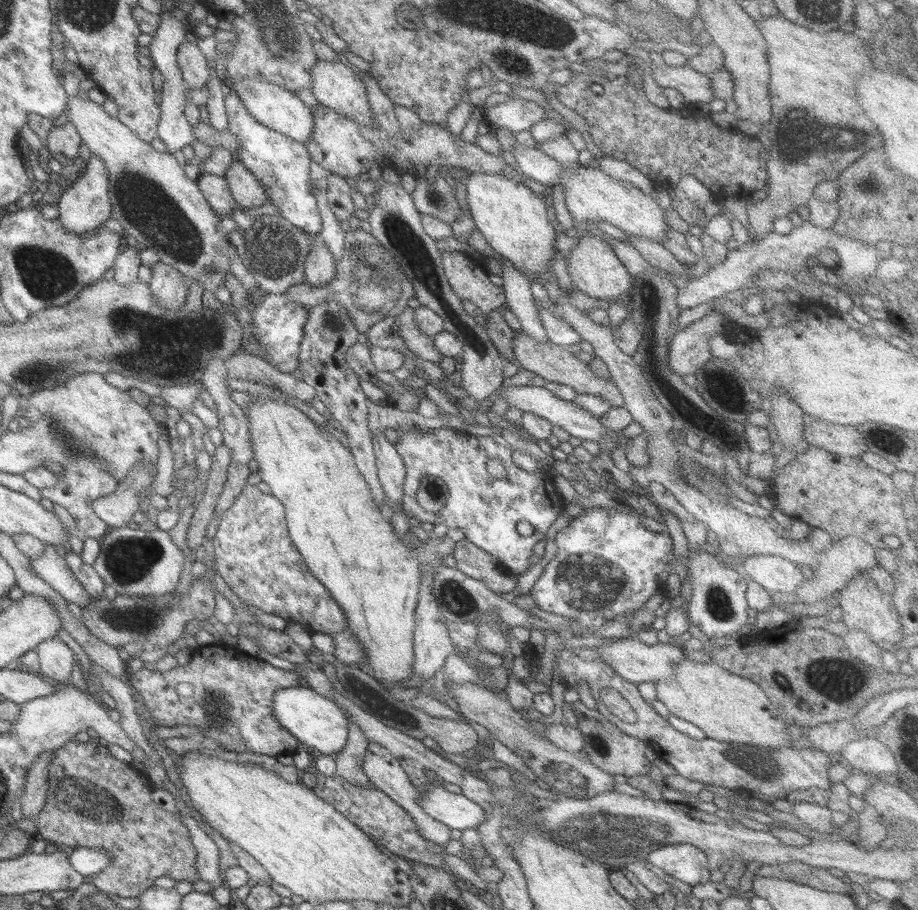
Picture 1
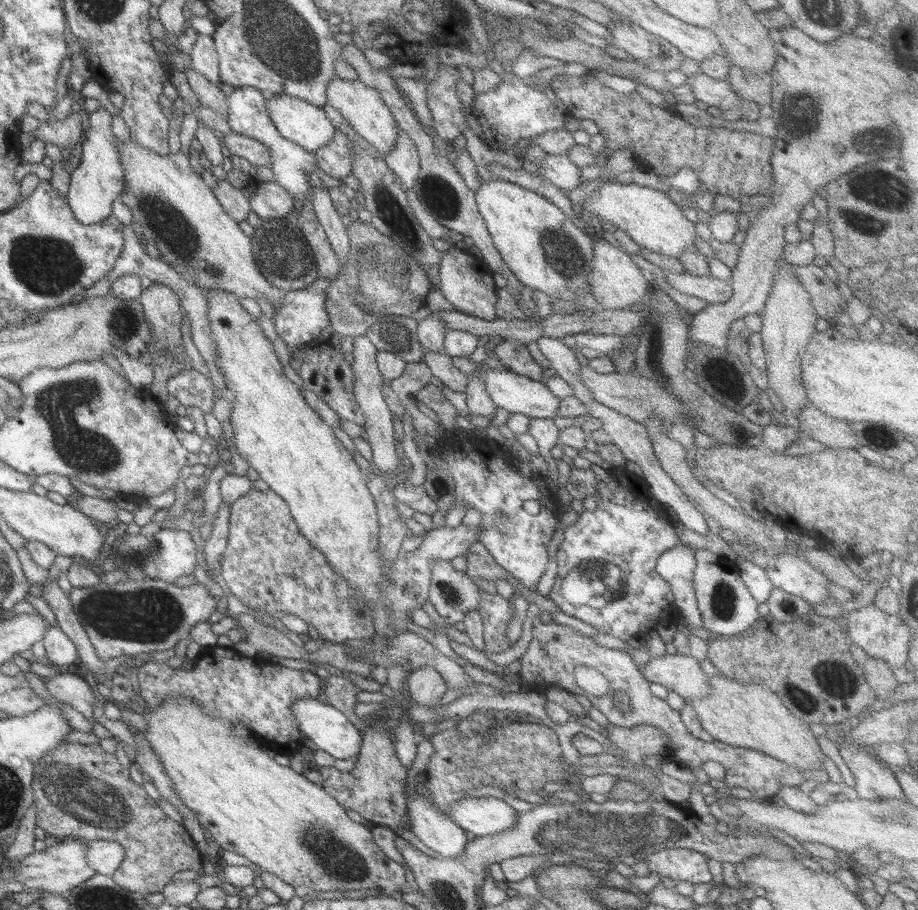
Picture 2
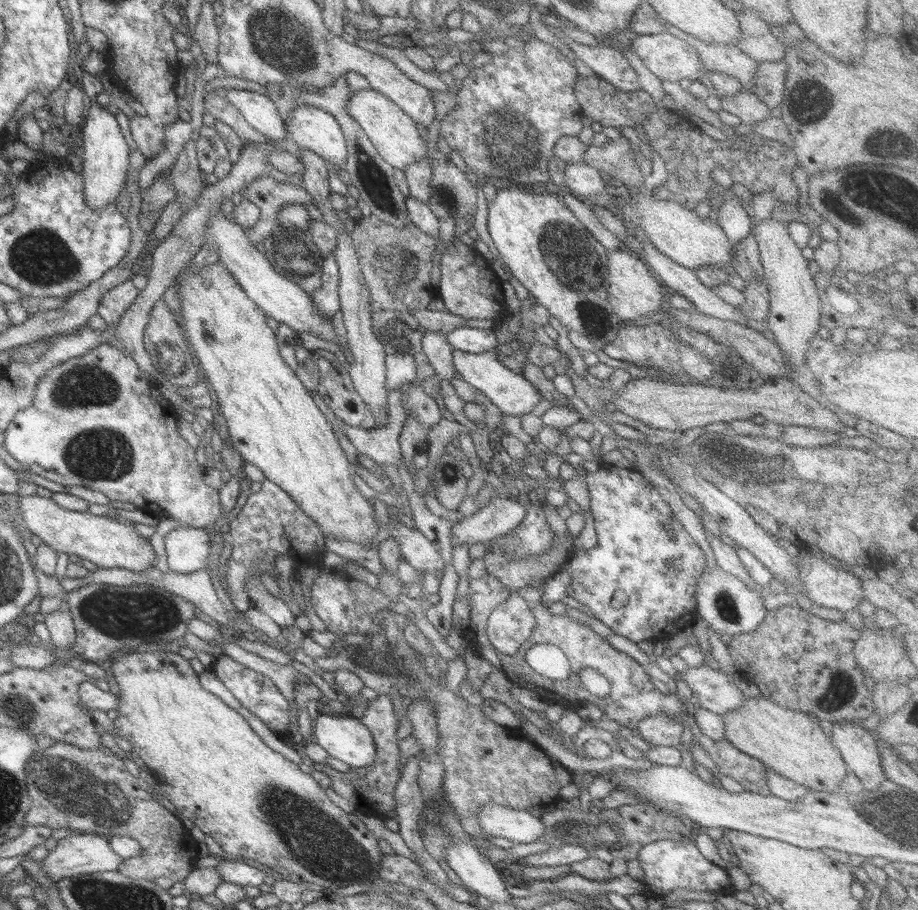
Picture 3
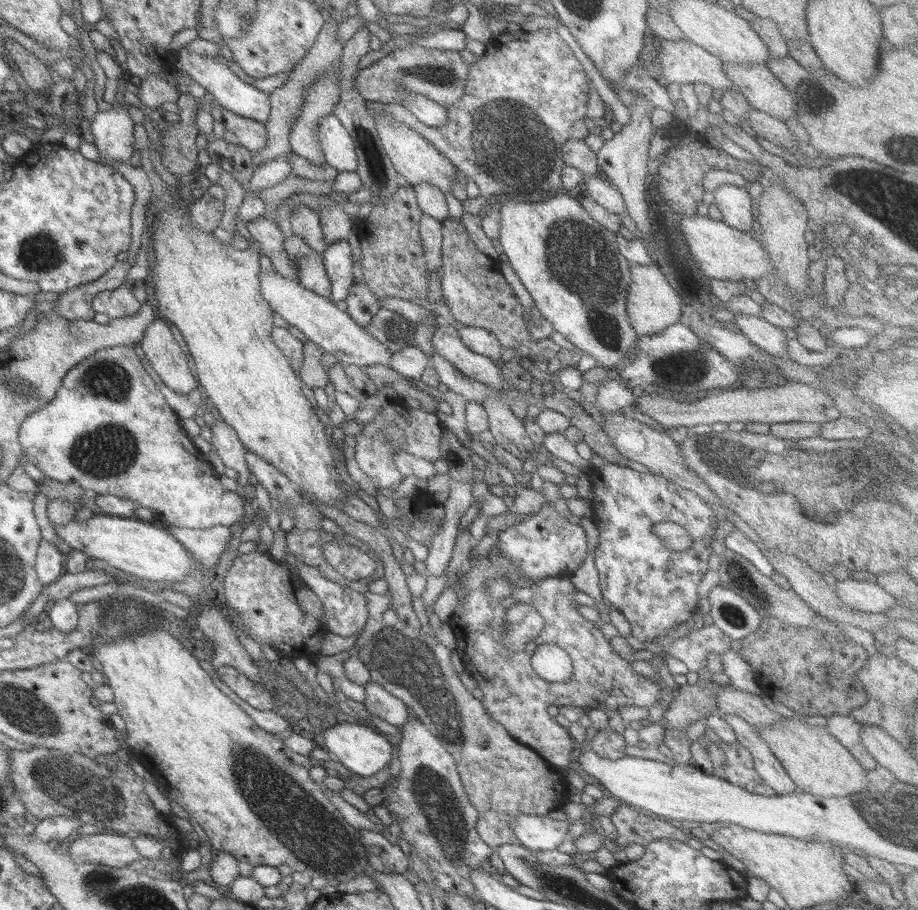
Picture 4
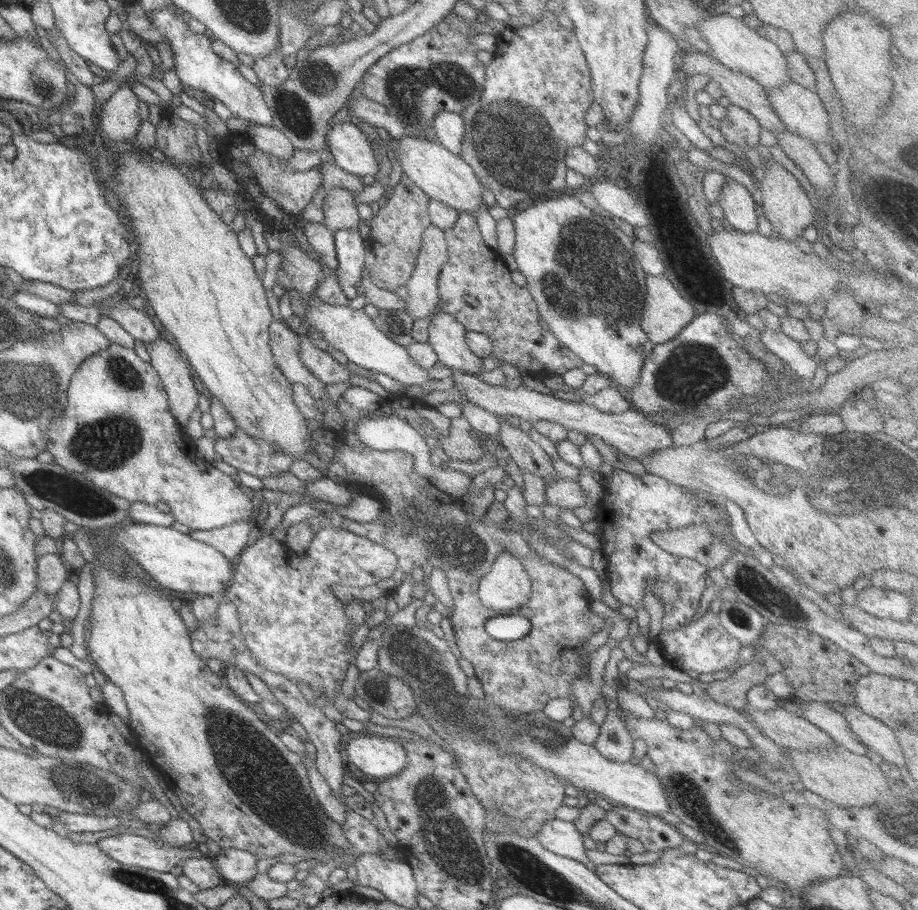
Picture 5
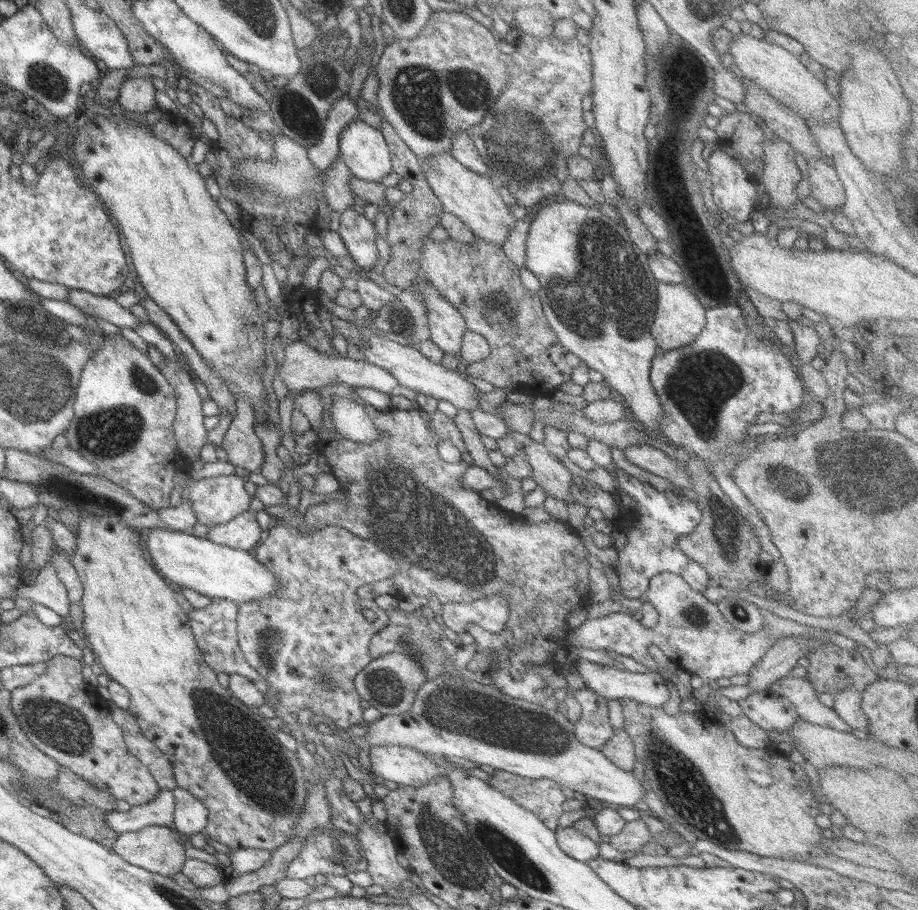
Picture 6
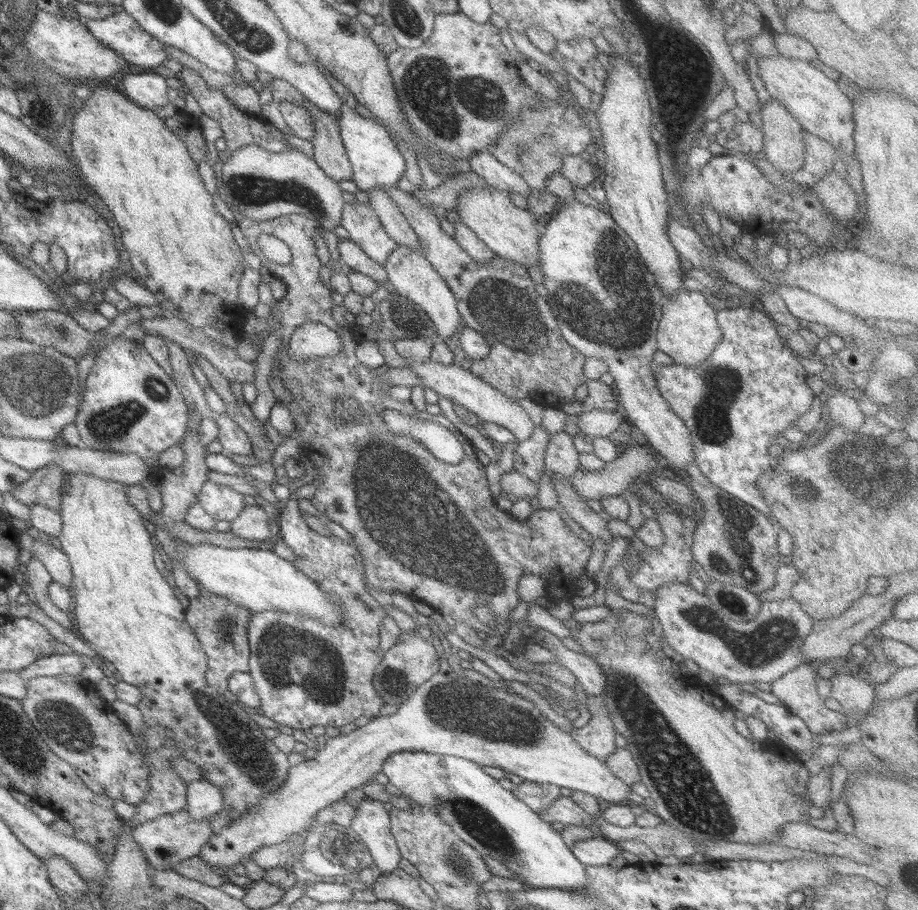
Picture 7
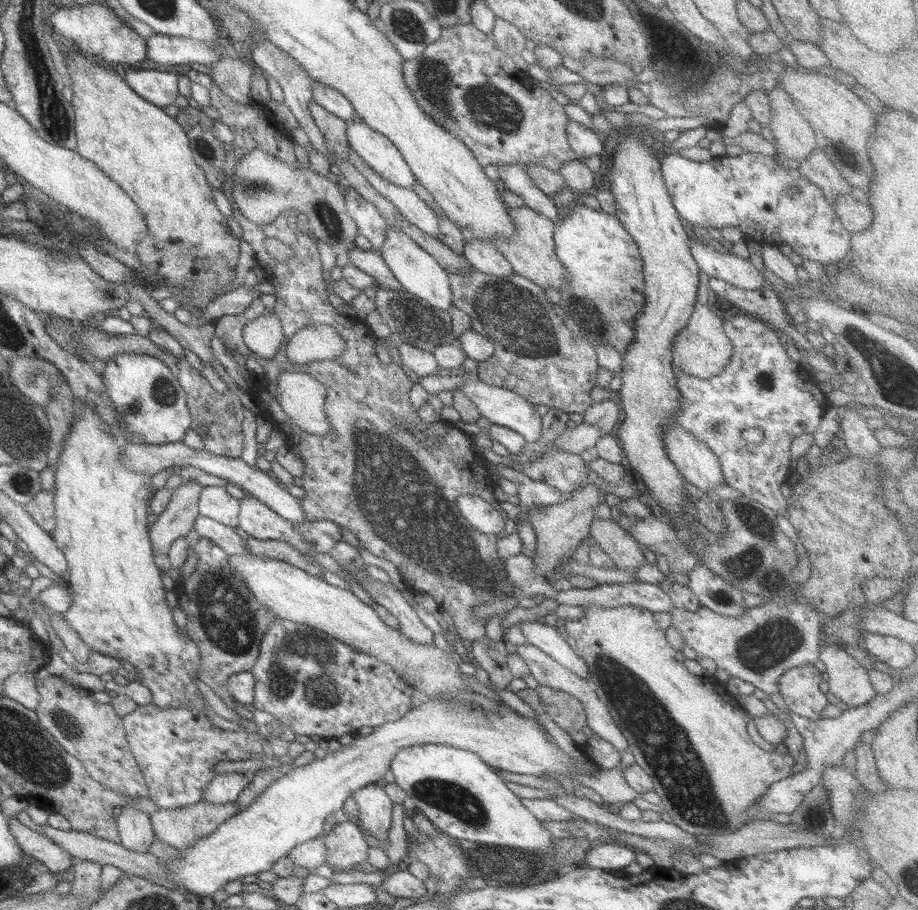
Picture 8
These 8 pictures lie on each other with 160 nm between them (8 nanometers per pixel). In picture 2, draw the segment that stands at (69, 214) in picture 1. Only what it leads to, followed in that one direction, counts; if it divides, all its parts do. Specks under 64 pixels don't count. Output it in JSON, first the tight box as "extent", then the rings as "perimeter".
{"extent":[66,106,124,225],"perimeter":[[[101,106],[88,115],[85,139],[81,142],[81,159],[78,165],[69,169],[69,185],[66,204],[77,222],[88,225],[99,222],[110,215],[115,198],[124,190],[123,170],[114,145],[114,134],[110,125],[111,117]]]}

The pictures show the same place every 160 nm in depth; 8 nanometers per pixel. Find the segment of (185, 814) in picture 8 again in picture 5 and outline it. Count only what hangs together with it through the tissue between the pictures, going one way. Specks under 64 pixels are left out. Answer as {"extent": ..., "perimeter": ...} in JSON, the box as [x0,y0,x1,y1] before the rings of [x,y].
{"extent":[95,834,200,873],"perimeter":[[[117,834],[100,838],[95,846],[110,859],[122,865],[169,873],[169,870],[189,857],[200,856],[193,850],[179,847],[160,847],[153,840],[137,834]]]}

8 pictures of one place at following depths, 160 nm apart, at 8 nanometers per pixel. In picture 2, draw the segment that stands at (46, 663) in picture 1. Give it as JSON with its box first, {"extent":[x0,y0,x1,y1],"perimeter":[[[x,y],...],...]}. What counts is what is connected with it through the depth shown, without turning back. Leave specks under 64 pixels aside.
{"extent":[40,624,77,669],"perimeter":[[[47,624],[40,641],[45,650],[44,656],[53,666],[65,669],[69,664],[77,660],[73,642],[56,626]]]}

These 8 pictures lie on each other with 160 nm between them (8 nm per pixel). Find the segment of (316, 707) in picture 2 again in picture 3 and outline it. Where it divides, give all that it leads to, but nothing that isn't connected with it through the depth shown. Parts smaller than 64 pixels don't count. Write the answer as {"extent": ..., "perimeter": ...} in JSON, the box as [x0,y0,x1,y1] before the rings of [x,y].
{"extent":[311,713,375,769],"perimeter":[[[319,713],[311,721],[315,742],[328,754],[351,769],[374,762],[375,745],[365,725],[354,717]]]}

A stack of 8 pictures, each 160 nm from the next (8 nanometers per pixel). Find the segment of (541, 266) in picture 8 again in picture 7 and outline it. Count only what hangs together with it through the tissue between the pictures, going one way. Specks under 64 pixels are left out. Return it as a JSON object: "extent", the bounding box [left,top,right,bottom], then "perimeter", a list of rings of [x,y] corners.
{"extent":[453,187,547,269],"perimeter":[[[472,187],[460,195],[457,199],[458,205],[453,208],[463,223],[485,246],[505,260],[523,265],[526,269],[530,266],[537,267],[538,264],[538,238],[547,217],[535,216],[526,209],[515,207],[509,201],[508,193],[484,188],[476,190]]]}

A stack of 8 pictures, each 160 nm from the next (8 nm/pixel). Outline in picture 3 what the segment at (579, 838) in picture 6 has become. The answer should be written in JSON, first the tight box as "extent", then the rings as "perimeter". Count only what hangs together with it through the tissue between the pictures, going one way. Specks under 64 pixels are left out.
{"extent":[477,802,544,845],"perimeter":[[[490,802],[477,813],[480,829],[490,837],[505,838],[514,845],[529,844],[542,838],[544,824],[524,810],[515,810]]]}

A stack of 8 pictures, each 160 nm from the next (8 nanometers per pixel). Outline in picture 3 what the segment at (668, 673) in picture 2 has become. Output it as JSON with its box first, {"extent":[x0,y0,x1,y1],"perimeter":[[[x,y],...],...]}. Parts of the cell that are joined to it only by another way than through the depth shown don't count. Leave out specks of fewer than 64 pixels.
{"extent":[673,665,744,717],"perimeter":[[[699,665],[693,667],[686,667],[684,673],[678,673],[673,680],[683,680],[685,684],[692,690],[692,694],[697,697],[699,706],[707,712],[717,714],[720,717],[722,714],[728,714],[733,712],[736,708],[742,706],[744,701],[744,695],[739,691],[739,688],[733,683],[731,679],[727,678],[726,674],[719,672],[718,670],[711,669],[707,665]]]}

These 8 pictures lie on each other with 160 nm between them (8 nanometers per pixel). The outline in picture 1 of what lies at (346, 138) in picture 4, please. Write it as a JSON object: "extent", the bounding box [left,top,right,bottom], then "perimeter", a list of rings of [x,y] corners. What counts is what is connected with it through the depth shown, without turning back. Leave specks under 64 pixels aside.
{"extent":[228,79,313,143],"perimeter":[[[243,79],[237,83],[228,84],[230,91],[237,94],[241,106],[245,112],[249,112],[257,122],[279,134],[301,143],[311,136],[313,130],[312,114],[309,108],[305,106],[293,93],[282,90],[279,86],[256,79]]]}

